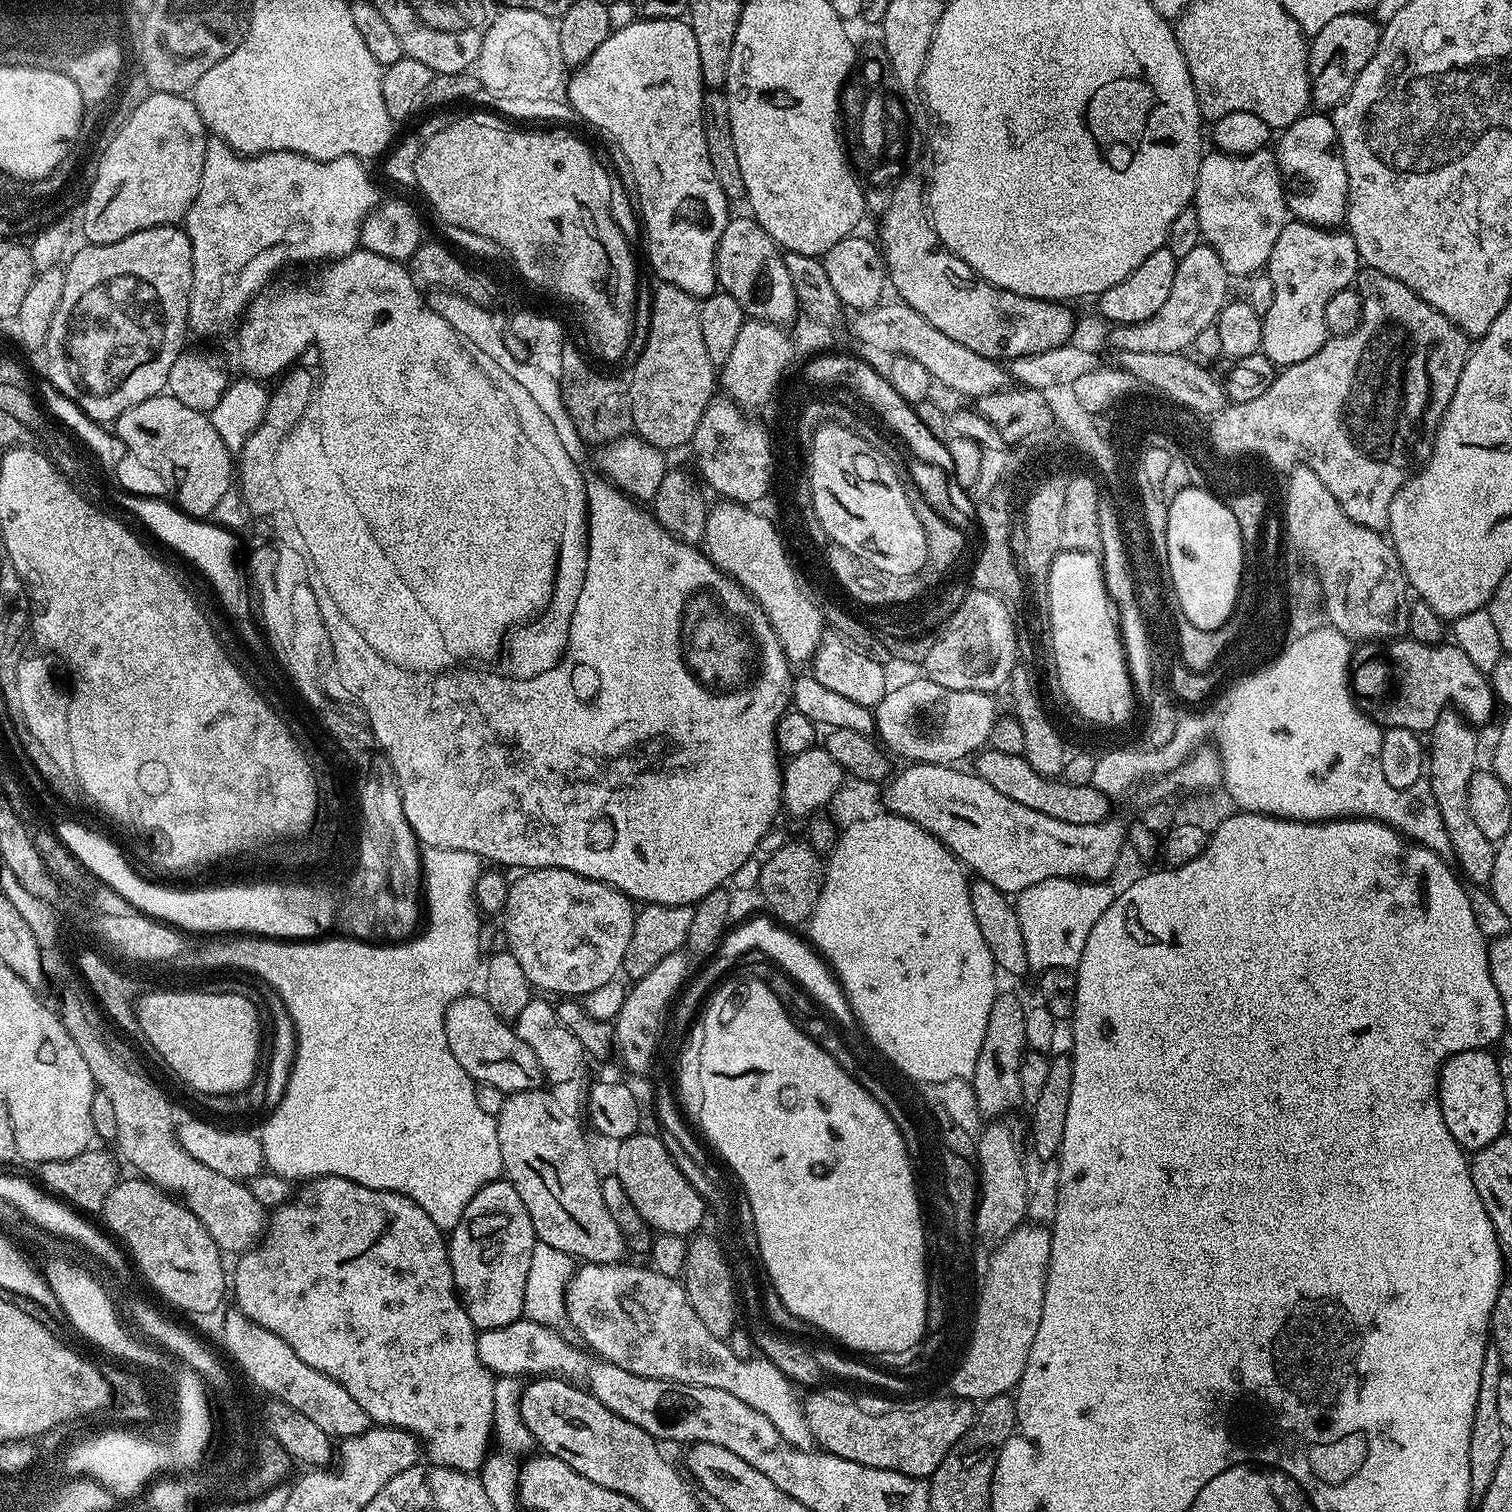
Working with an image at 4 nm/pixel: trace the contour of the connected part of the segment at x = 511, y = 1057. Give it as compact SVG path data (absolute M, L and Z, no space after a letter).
M480 994L459 996L444 1015L446 1042L458 1058L458 1066L470 1074L476 1084L489 1084L505 1094L530 1092L541 1087L544 1071L534 1058L534 1050L518 1038L515 1027L503 1020Z

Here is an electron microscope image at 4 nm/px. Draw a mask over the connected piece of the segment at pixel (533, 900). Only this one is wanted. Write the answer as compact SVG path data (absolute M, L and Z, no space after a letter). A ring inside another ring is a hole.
M533 868L521 871L517 876L520 877L517 880L513 879L509 883L508 897L504 903L504 911L502 913L504 936L508 939L508 944L506 944L507 951L512 952L514 958L518 958L518 966L522 966L522 971L526 973L526 978L532 983L533 989L540 991L541 988L544 991L541 993L544 994L552 994L548 992L561 992L559 995L564 998L584 998L580 996L588 996L591 992L596 992L599 988L606 987L615 978L616 971L619 973L624 966L624 955L630 946L630 938L634 934L634 922L636 921L637 909L634 907L633 901L610 884L603 884L597 880L591 880L561 868Z

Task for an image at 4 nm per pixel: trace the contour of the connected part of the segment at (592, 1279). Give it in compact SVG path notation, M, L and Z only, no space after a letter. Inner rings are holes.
M584 1262L573 1271L572 1281L564 1295L564 1305L568 1315L567 1323L576 1327L577 1334L585 1340L583 1343L601 1360L609 1360L614 1366L622 1366L639 1376L726 1390L726 1394L734 1394L734 1398L742 1398L746 1406L754 1406L754 1410L766 1414L766 1418L774 1422L774 1430L778 1430L778 1434L782 1434L782 1438L786 1438L795 1448L801 1448L803 1452L813 1451L814 1441L810 1426L806 1426L802 1396L801 1393L796 1393L799 1392L797 1385L788 1380L786 1374L782 1374L782 1370L778 1370L778 1366L774 1366L774 1362L767 1358L743 1360L732 1354L727 1342L713 1336L702 1326L701 1319L684 1292L683 1283L677 1282L673 1277L658 1274L651 1266L639 1268L636 1264L628 1263Z

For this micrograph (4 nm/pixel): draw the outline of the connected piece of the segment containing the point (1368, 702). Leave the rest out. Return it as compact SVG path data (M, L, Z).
M1393 638L1383 646L1361 664L1351 665L1350 687L1361 712L1385 729L1404 727L1417 734L1427 733L1449 705L1469 724L1481 726L1498 708L1489 679L1455 643L1423 644L1411 638Z

